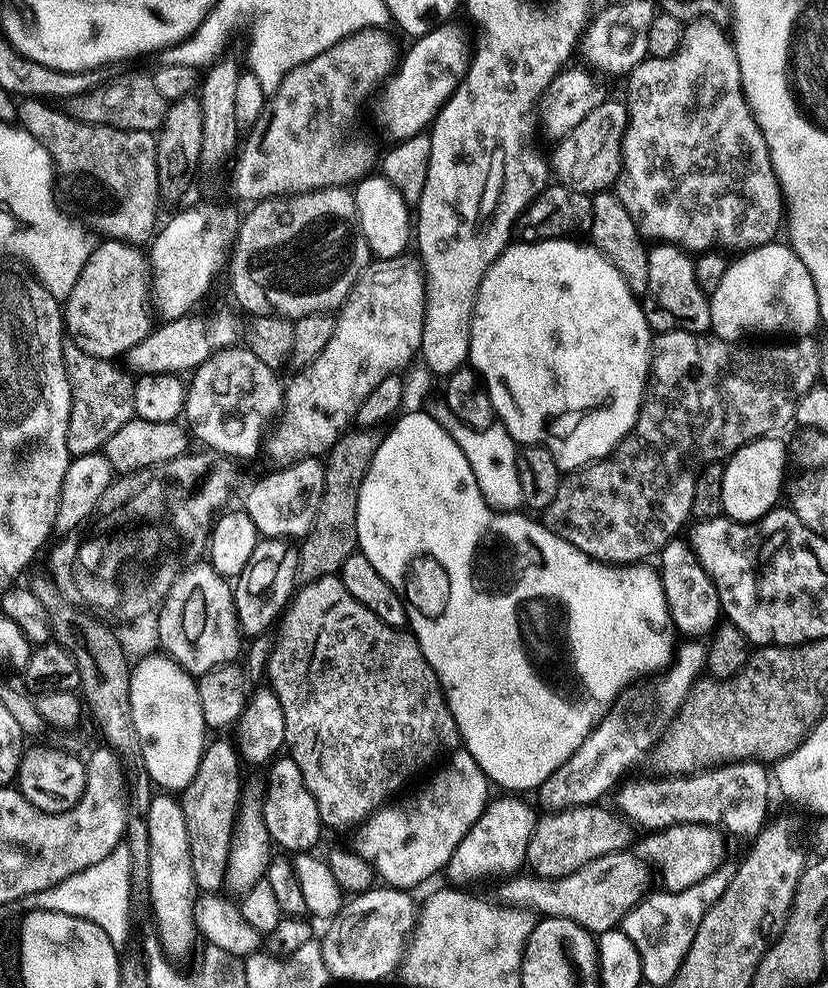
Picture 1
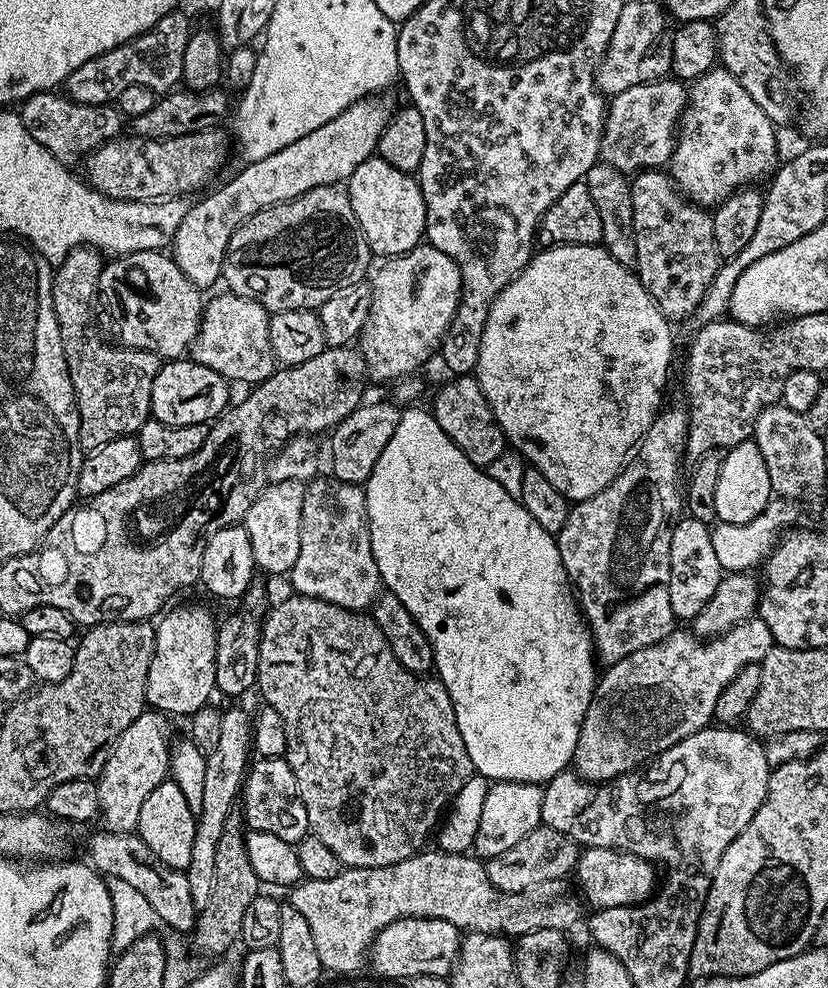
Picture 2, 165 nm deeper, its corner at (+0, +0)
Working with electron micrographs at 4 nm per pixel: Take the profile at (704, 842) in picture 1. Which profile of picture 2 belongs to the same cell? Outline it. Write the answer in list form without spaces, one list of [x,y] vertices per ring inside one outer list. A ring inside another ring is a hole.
[[[584,848],[574,869],[574,880],[580,883],[579,895],[585,905],[593,904],[591,907],[596,910],[617,908],[651,900],[658,888],[658,868],[653,861],[635,856],[631,850]]]

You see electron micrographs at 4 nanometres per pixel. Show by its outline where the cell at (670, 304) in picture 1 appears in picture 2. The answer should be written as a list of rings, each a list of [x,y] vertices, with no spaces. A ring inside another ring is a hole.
[[[667,171],[637,172],[630,183],[634,206],[632,233],[638,246],[635,271],[642,286],[670,322],[695,317],[696,308],[722,263],[714,246],[712,212],[693,204]]]

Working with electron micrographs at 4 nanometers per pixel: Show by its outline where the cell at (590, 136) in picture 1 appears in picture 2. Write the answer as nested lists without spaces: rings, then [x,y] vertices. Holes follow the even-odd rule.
[[[675,78],[651,80],[611,97],[600,139],[600,160],[625,174],[660,170],[676,149],[680,117],[688,106],[688,88]]]

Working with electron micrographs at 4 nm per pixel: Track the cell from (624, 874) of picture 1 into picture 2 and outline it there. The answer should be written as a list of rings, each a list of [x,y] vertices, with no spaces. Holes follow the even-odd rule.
[[[421,850],[415,856],[406,858],[402,862],[394,862],[390,866],[382,866],[381,868],[344,868],[338,874],[338,878],[326,878],[325,880],[309,880],[301,879],[300,883],[295,885],[290,892],[290,902],[294,906],[294,910],[298,910],[306,917],[306,922],[310,925],[310,931],[314,934],[314,943],[318,950],[318,958],[320,959],[321,969],[332,972],[356,972],[360,968],[360,963],[365,963],[366,957],[369,955],[372,943],[377,934],[386,926],[390,926],[390,922],[401,920],[407,916],[414,918],[442,918],[446,922],[450,922],[455,928],[469,932],[491,932],[493,934],[503,934],[508,938],[519,938],[530,934],[534,930],[558,930],[559,932],[567,933],[568,927],[575,922],[580,916],[580,908],[582,904],[575,895],[568,896],[567,879],[551,880],[550,882],[542,882],[538,886],[530,886],[530,890],[522,890],[521,892],[503,892],[495,888],[488,877],[488,869],[475,855],[465,854],[462,852],[441,852],[439,850]]]

